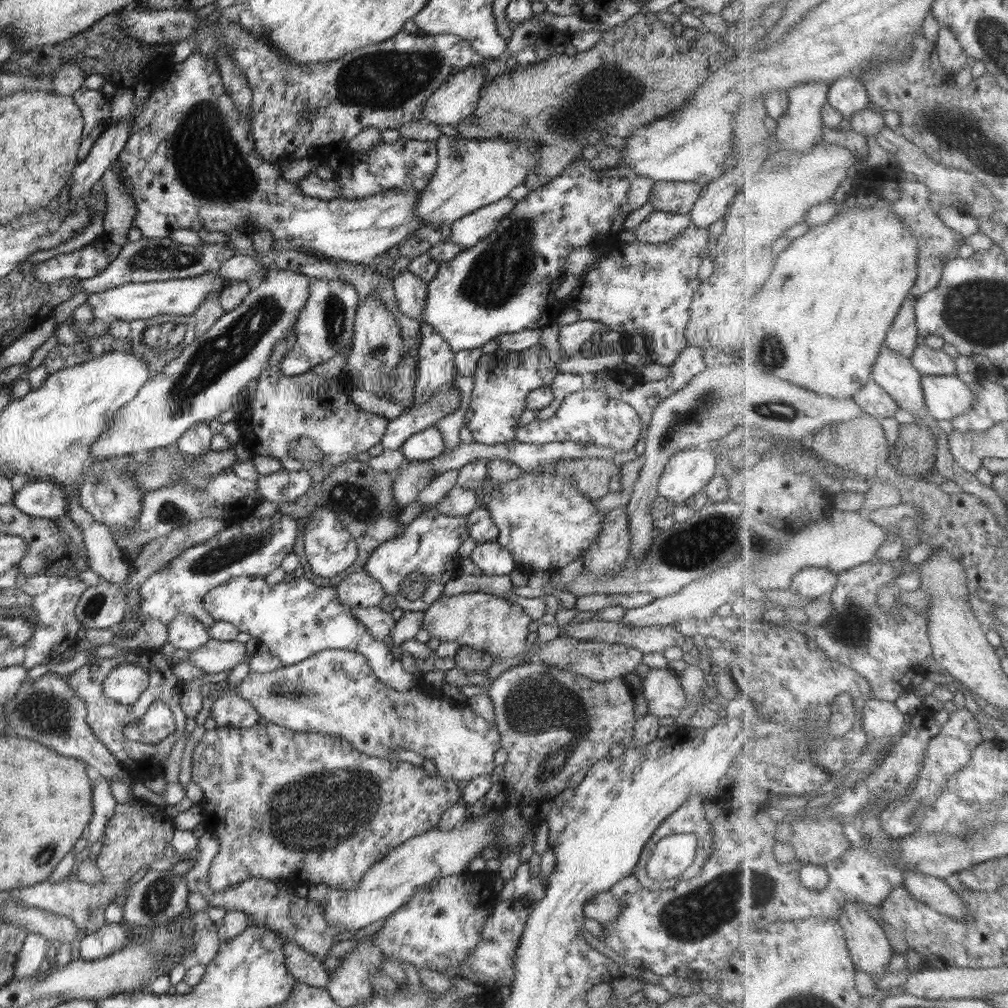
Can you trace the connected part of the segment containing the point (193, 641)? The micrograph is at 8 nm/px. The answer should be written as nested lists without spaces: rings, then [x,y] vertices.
[[[177,614],[167,627],[168,643],[182,650],[196,650],[211,639],[207,626],[189,614]]]

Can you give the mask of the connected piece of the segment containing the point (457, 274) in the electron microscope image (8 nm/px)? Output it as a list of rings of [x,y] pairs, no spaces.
[[[579,157],[574,162],[571,162],[562,174],[554,177],[550,182],[539,186],[537,189],[530,191],[525,198],[515,201],[512,210],[498,223],[498,226],[492,231],[486,239],[478,242],[474,247],[460,252],[453,260],[448,262],[440,262],[437,274],[430,283],[426,284],[426,307],[422,311],[420,323],[426,323],[433,326],[448,342],[454,352],[461,350],[472,350],[473,348],[481,348],[490,342],[491,339],[496,338],[501,334],[510,334],[513,332],[520,332],[525,330],[542,329],[550,324],[550,310],[553,305],[552,293],[558,291],[560,285],[566,279],[566,272],[564,272],[564,265],[568,255],[576,248],[583,248],[593,246],[595,243],[601,241],[603,238],[612,236],[617,230],[617,225],[624,224],[626,217],[631,214],[631,204],[628,202],[628,189],[631,181],[626,177],[602,177],[598,176],[598,171],[595,171],[586,161],[585,158]]]

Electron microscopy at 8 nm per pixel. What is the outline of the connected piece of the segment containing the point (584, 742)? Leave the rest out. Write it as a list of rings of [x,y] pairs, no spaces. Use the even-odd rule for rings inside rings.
[[[536,660],[523,665],[516,665],[502,672],[489,684],[488,696],[491,698],[494,709],[494,724],[501,735],[501,748],[508,753],[508,760],[506,760],[506,764],[503,765],[504,774],[502,774],[504,777],[502,778],[502,785],[504,785],[506,799],[501,808],[501,814],[503,814],[501,836],[504,838],[504,840],[502,840],[502,846],[508,846],[508,850],[511,852],[514,846],[522,846],[522,840],[531,827],[536,829],[540,823],[545,821],[549,810],[552,808],[562,808],[574,797],[576,788],[582,783],[582,780],[590,767],[596,762],[609,757],[610,749],[612,749],[614,745],[620,743],[625,746],[630,746],[632,739],[634,739],[634,726],[637,721],[634,716],[634,693],[631,692],[628,683],[626,683],[626,679],[623,677],[613,678],[604,682],[594,682],[585,676],[580,676],[573,672],[566,672],[555,666],[548,666],[543,662]]]

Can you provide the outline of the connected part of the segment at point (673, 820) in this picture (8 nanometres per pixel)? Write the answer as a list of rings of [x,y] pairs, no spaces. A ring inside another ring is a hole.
[[[690,796],[690,800],[686,800],[682,806],[679,806],[670,816],[666,817],[666,820],[658,826],[654,831],[654,834],[650,837],[650,840],[644,845],[642,849],[642,854],[640,856],[640,861],[636,864],[633,875],[639,880],[639,883],[647,889],[652,891],[669,889],[677,885],[678,882],[684,879],[694,878],[695,876],[700,875],[704,863],[712,857],[714,844],[714,831],[711,825],[711,822],[708,822],[704,812],[704,802],[702,798],[698,796]],[[671,834],[695,834],[698,838],[698,846],[696,851],[696,857],[694,858],[694,863],[688,867],[688,869],[680,876],[671,878],[670,880],[655,881],[652,880],[646,873],[646,864],[648,863],[650,854],[654,850],[656,843],[665,836],[670,836]]]

